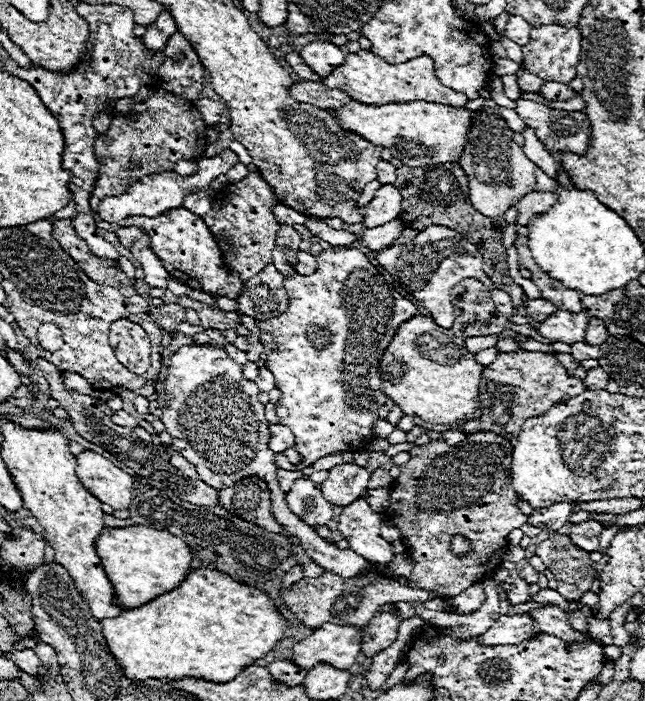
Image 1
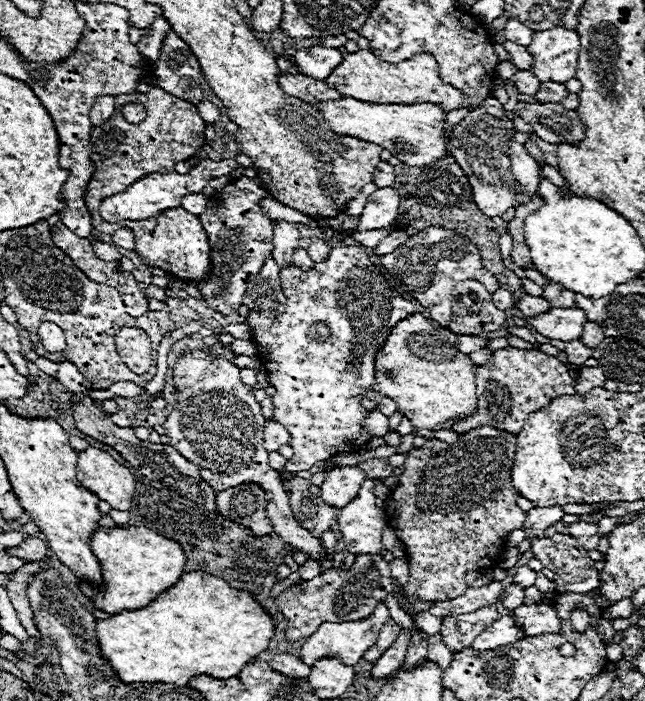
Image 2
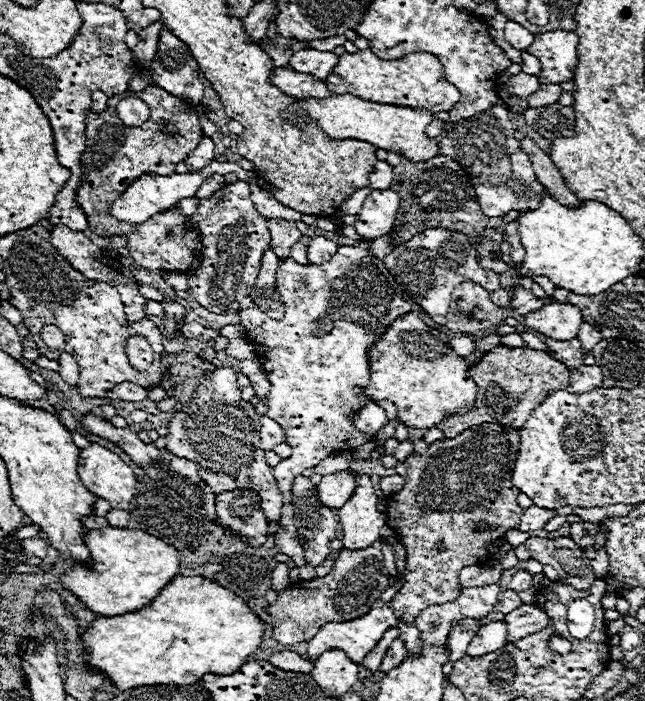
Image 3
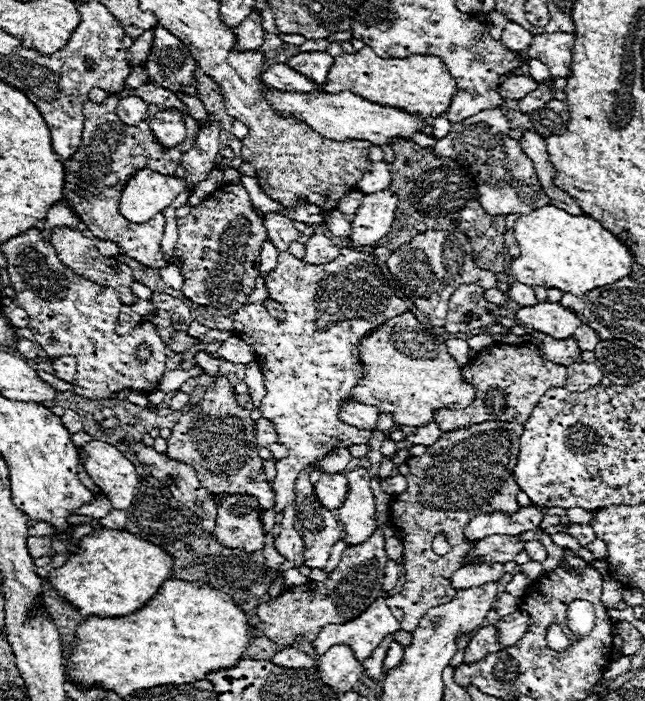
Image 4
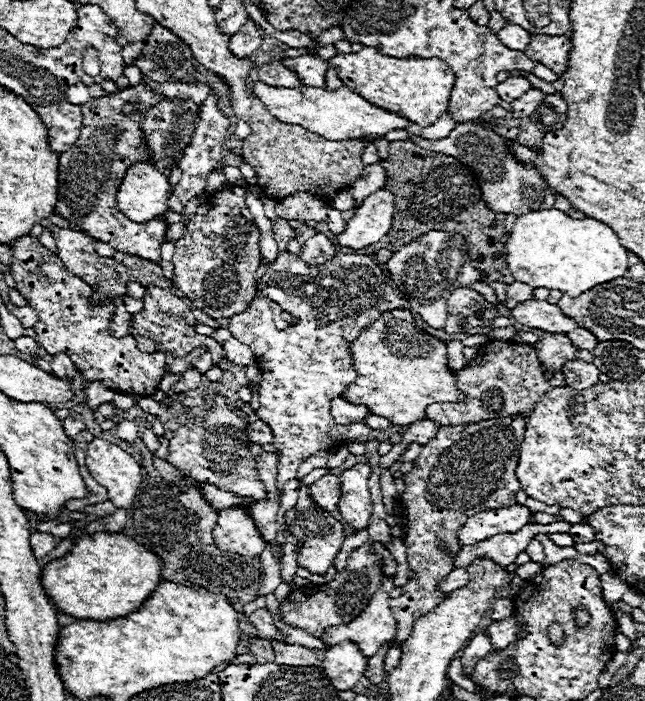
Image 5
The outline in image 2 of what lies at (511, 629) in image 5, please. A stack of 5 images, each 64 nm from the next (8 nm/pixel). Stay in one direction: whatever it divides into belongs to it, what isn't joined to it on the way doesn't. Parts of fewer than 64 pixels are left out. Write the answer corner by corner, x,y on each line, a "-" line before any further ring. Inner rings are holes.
532,604
532,606
518,606
518,610
512,612
514,622
518,628
524,628
524,636
538,636
542,632
558,632
560,630
560,618
556,616
556,610
546,604

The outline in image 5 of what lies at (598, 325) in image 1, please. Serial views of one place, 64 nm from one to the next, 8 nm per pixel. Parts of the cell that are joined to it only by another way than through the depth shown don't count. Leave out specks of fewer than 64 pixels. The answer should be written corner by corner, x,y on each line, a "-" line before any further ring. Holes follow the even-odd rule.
576,328
572,332
566,334
570,338
570,342
578,348
578,350
594,350
594,346
598,344
598,340
594,338
594,334
590,334
586,328

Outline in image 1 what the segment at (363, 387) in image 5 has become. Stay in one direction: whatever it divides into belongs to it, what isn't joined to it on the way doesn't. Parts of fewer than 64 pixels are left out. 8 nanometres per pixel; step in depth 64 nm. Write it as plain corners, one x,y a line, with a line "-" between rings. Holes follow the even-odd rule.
414,316
398,326
390,346
380,358
382,392
392,398
404,414
412,416
416,426
434,432
456,430
462,422
482,414
478,400
480,374
482,366
476,364
474,354
464,348
464,340
428,316

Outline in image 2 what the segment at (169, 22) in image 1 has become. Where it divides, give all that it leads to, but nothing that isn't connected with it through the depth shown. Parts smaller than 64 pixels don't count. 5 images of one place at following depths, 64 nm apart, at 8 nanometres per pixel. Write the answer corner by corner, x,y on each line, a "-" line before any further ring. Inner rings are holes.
158,16
154,20
152,26
148,26
140,38
140,42
136,44
138,46
138,52
148,60
148,62
154,62
158,58
158,50
162,46
162,38
170,32
170,24
166,22
164,16

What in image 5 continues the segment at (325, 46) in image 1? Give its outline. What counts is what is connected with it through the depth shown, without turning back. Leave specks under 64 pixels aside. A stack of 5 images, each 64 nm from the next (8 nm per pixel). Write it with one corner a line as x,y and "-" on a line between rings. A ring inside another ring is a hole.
298,56
298,58
286,58
282,64
288,70
294,70
298,78
302,78
302,84
324,88
324,76
326,76
326,60
318,56

